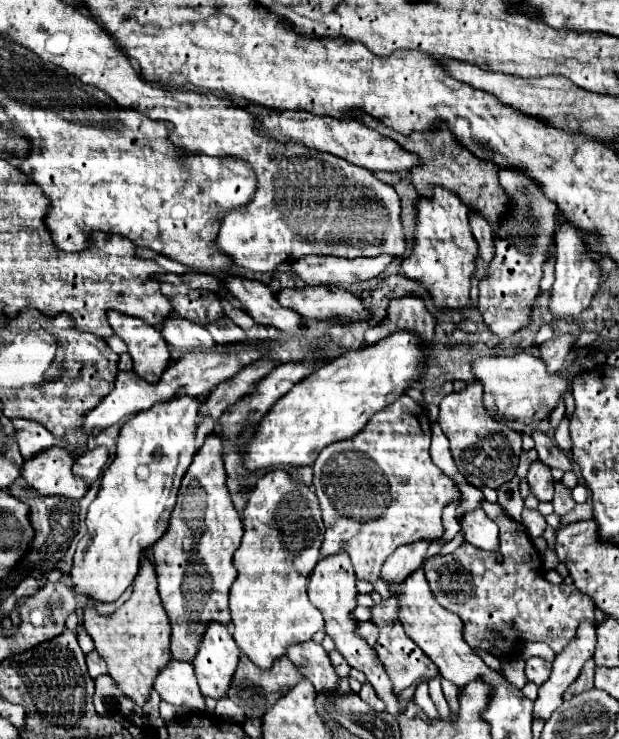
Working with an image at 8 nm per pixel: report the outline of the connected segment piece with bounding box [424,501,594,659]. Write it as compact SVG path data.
M482 503L488 517L500 527L500 551L482 551L462 543L452 555L432 557L424 575L436 601L462 617L464 641L472 649L486 651L498 659L520 655L524 641L544 641L556 653L572 641L584 617L594 621L594 601L574 585L552 585L544 579L542 555L536 551L526 527L510 519L500 505Z

